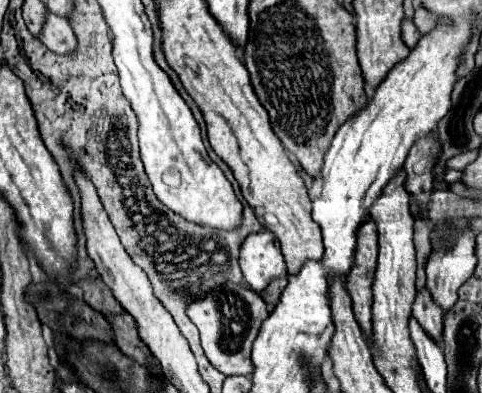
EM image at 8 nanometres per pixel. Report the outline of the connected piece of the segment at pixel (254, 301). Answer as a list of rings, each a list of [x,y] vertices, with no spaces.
[[[227,282],[225,286],[215,288],[203,300],[191,304],[187,314],[191,322],[199,328],[201,346],[205,350],[205,356],[219,372],[223,372],[225,376],[233,376],[233,374],[251,376],[253,374],[251,346],[259,332],[261,322],[269,316],[267,304],[261,296],[257,296],[253,290],[245,286]]]

